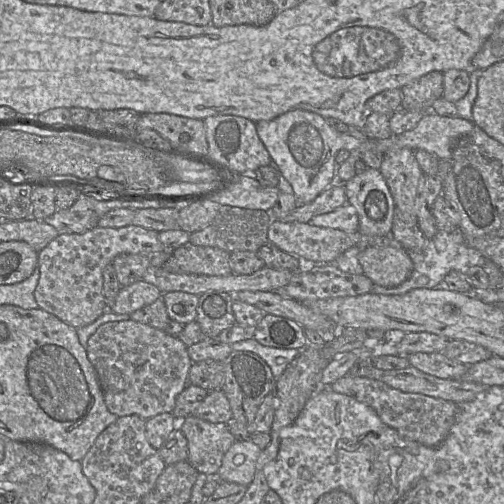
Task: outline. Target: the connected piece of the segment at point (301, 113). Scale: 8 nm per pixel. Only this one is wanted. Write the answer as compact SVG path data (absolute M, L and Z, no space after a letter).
M302 109L290 110L273 120L261 120L256 127L274 165L291 185L298 205L312 202L330 186L335 156L340 150L357 150L368 140L361 128L349 126L348 133L341 133L324 117Z

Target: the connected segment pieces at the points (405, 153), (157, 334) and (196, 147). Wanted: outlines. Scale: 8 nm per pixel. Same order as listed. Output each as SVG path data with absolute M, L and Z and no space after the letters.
M401 148L384 154L380 167L394 201L394 210L414 214L419 182L423 171L413 150Z
M132 319L107 322L89 337L85 347L94 367L107 409L117 417L136 415L144 420L161 413L173 413L177 395L189 385L192 360L188 346L179 337Z
M145 113L139 117L136 135L145 129L156 131L170 143L171 149L208 159L204 120L168 113Z

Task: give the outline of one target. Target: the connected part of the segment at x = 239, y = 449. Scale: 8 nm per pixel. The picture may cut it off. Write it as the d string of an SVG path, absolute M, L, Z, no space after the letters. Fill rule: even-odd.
M250 440L235 441L222 459L217 472L222 481L248 486L256 473L261 448Z

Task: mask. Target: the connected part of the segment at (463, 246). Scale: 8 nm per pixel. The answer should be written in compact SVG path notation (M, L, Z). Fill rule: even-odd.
M438 230L436 235L427 241L422 251L406 250L406 252L413 262L411 276L396 287L382 287L374 284L370 292L381 295L402 295L417 288L435 289L444 281L449 272L456 270L465 273L465 270L472 266L484 268L487 259L481 252L469 246L460 230L453 232Z

